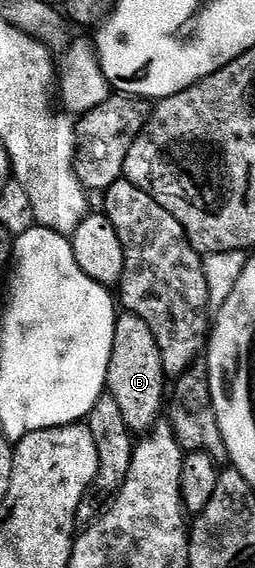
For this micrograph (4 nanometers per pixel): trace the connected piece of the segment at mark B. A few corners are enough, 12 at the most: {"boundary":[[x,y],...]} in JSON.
{"boundary":[[118,315],[105,383],[130,433],[167,400],[155,334]]}

